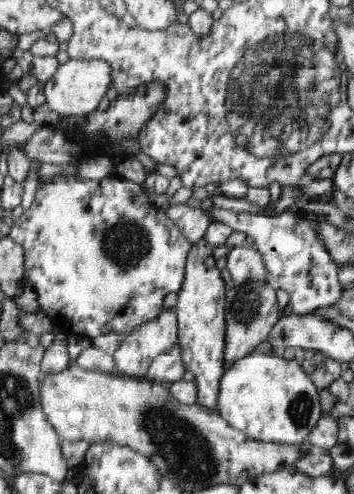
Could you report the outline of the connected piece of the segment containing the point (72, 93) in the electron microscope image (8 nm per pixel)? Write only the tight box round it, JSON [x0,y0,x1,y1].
[44,58,113,117]

